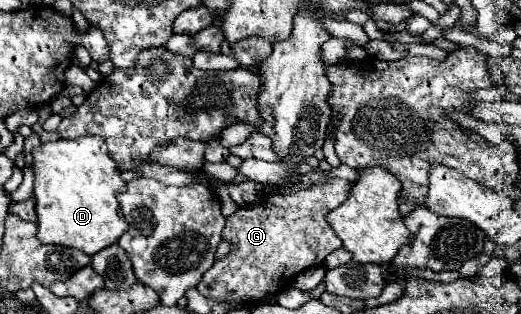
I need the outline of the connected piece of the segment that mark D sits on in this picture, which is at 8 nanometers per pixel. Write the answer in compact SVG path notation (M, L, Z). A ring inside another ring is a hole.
M97 135L41 143L31 151L35 173L37 239L79 249L87 255L113 245L127 229L115 199L125 189L117 165L107 155L107 145Z

